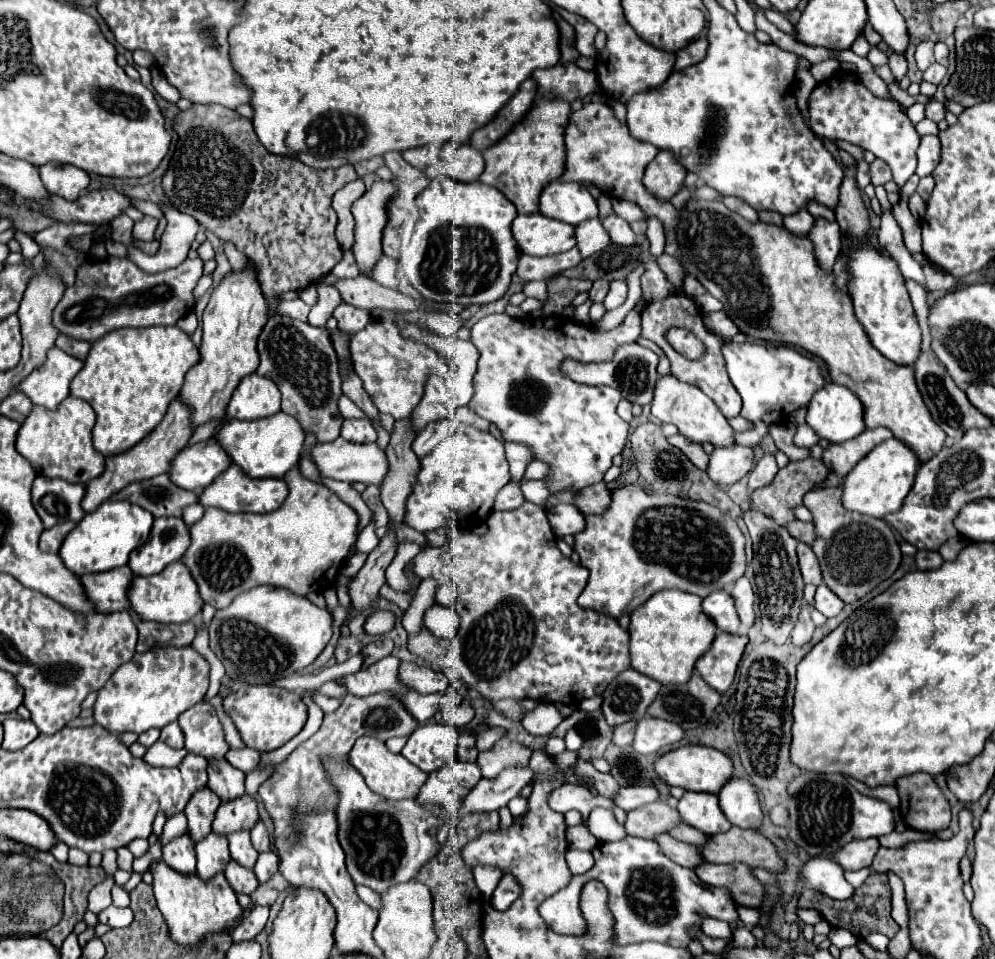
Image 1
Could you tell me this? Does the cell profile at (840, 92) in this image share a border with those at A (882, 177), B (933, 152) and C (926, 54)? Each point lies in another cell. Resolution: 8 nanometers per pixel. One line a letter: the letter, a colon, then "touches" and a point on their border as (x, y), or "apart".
A: touches (887, 165)
B: touches (916, 154)
C: apart

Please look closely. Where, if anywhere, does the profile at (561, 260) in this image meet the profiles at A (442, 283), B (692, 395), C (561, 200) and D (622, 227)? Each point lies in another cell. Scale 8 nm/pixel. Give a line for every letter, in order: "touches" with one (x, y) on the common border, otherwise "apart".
A: touches (518, 262)
B: apart
C: apart
D: apart

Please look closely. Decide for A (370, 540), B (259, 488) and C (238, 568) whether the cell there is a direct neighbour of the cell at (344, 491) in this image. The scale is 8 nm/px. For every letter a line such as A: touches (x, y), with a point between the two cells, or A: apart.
A: touches (365, 524)
B: apart
C: touches (344, 502)

